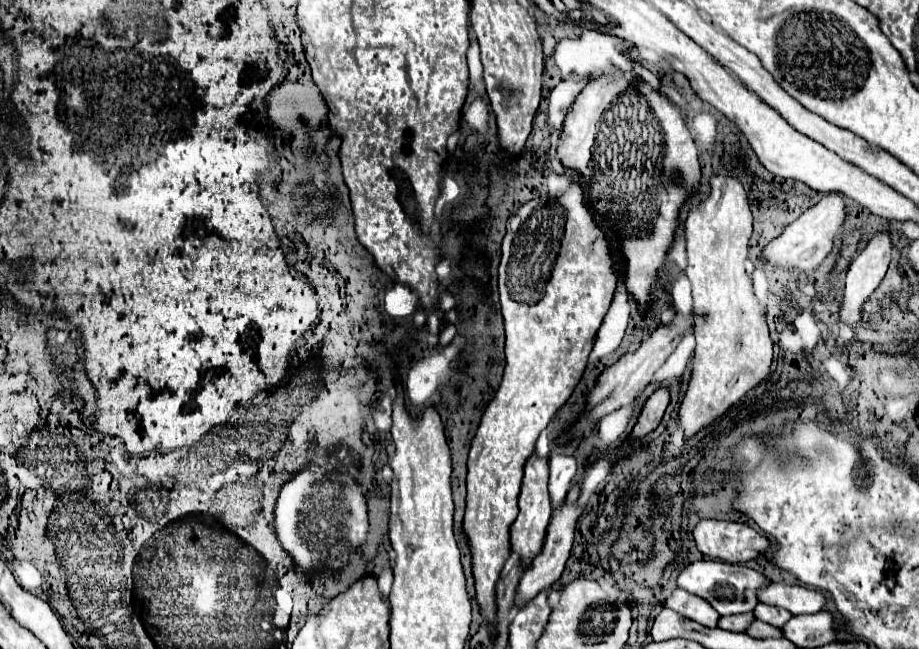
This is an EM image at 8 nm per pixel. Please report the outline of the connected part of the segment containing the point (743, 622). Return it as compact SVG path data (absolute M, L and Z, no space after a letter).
M735 614L735 616L721 616L717 626L729 632L745 632L745 628L753 622L753 614Z

